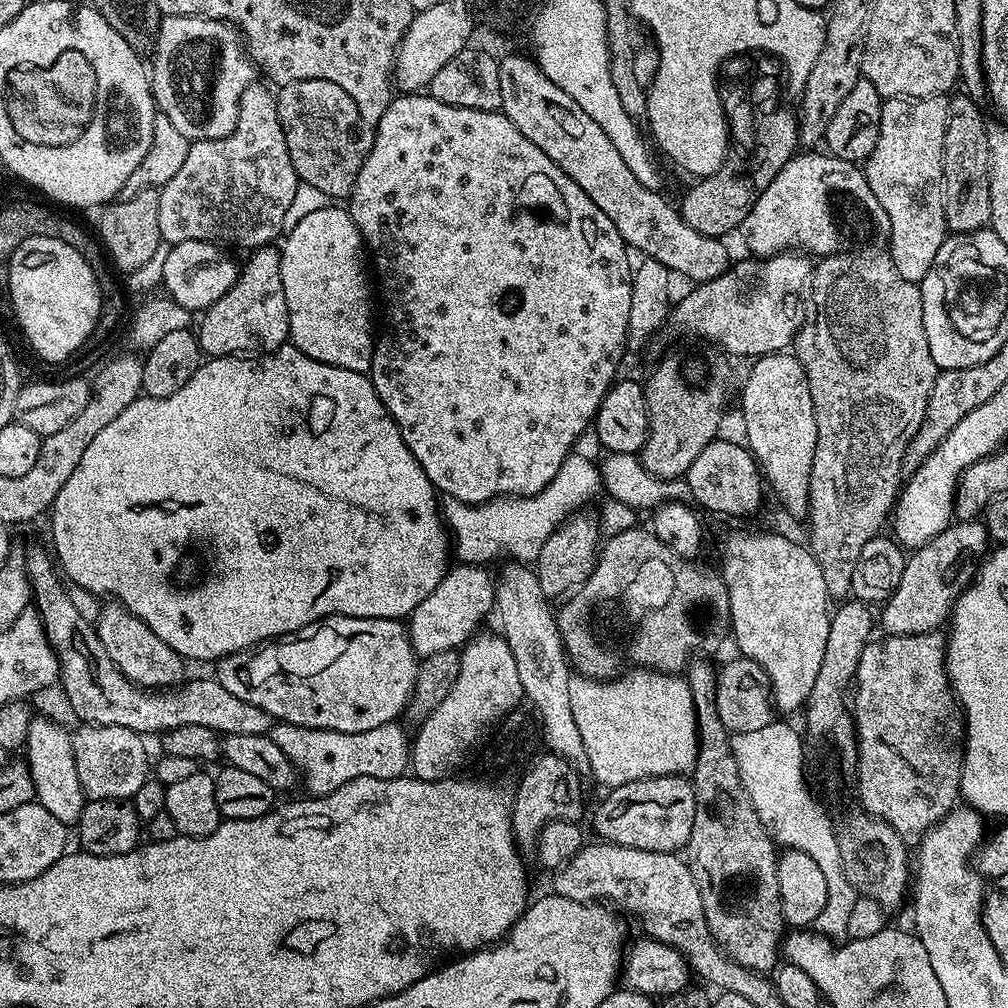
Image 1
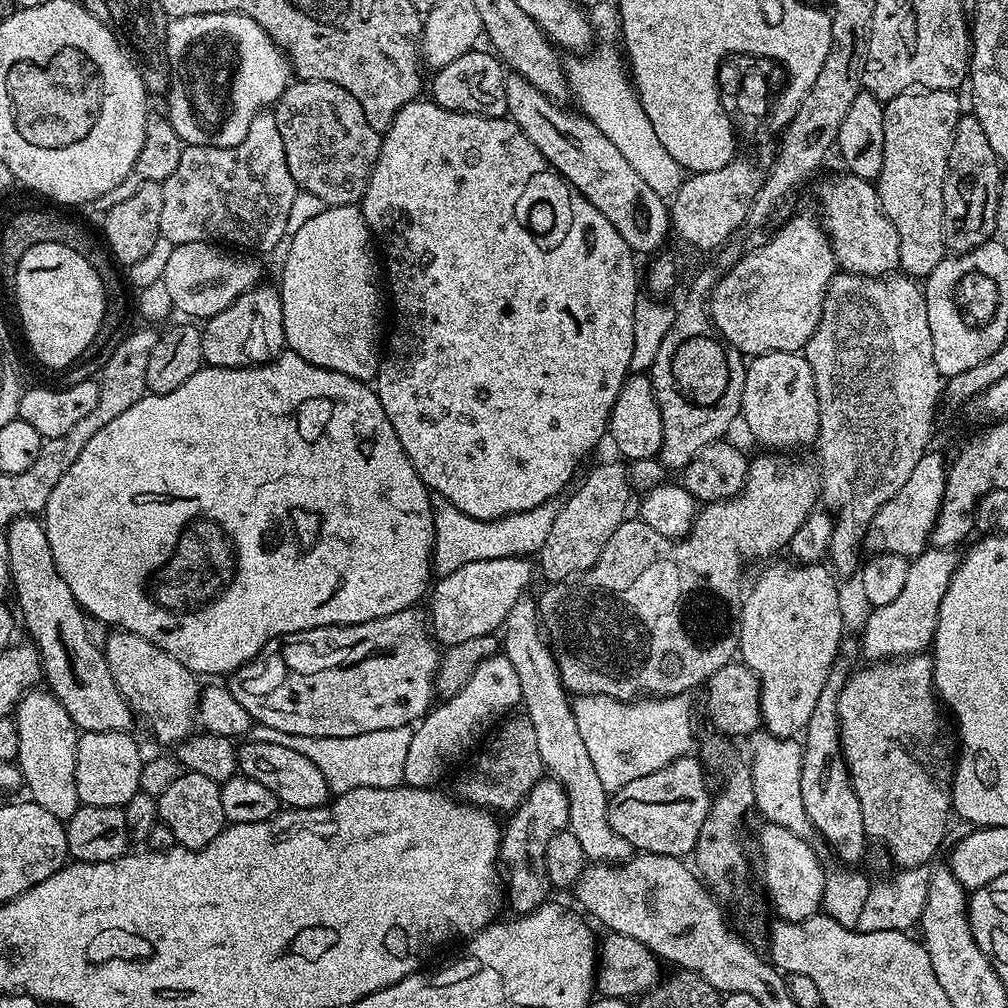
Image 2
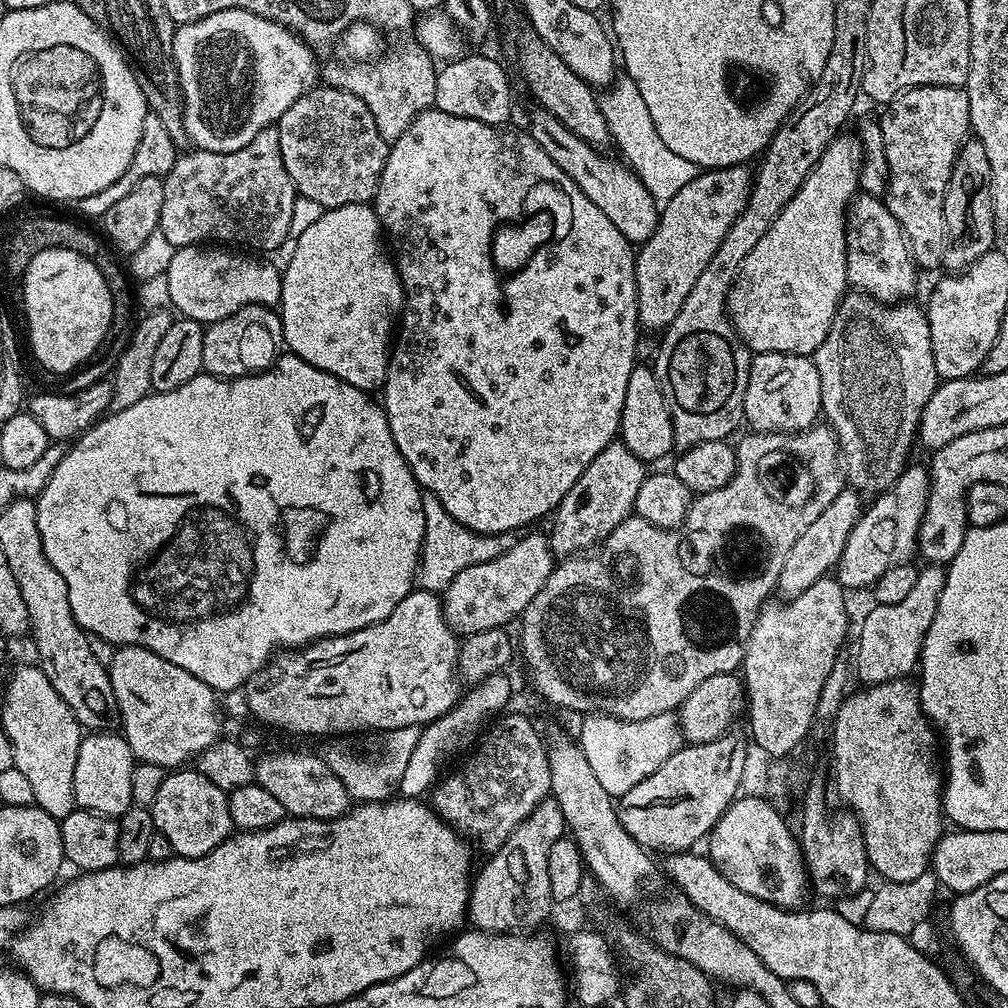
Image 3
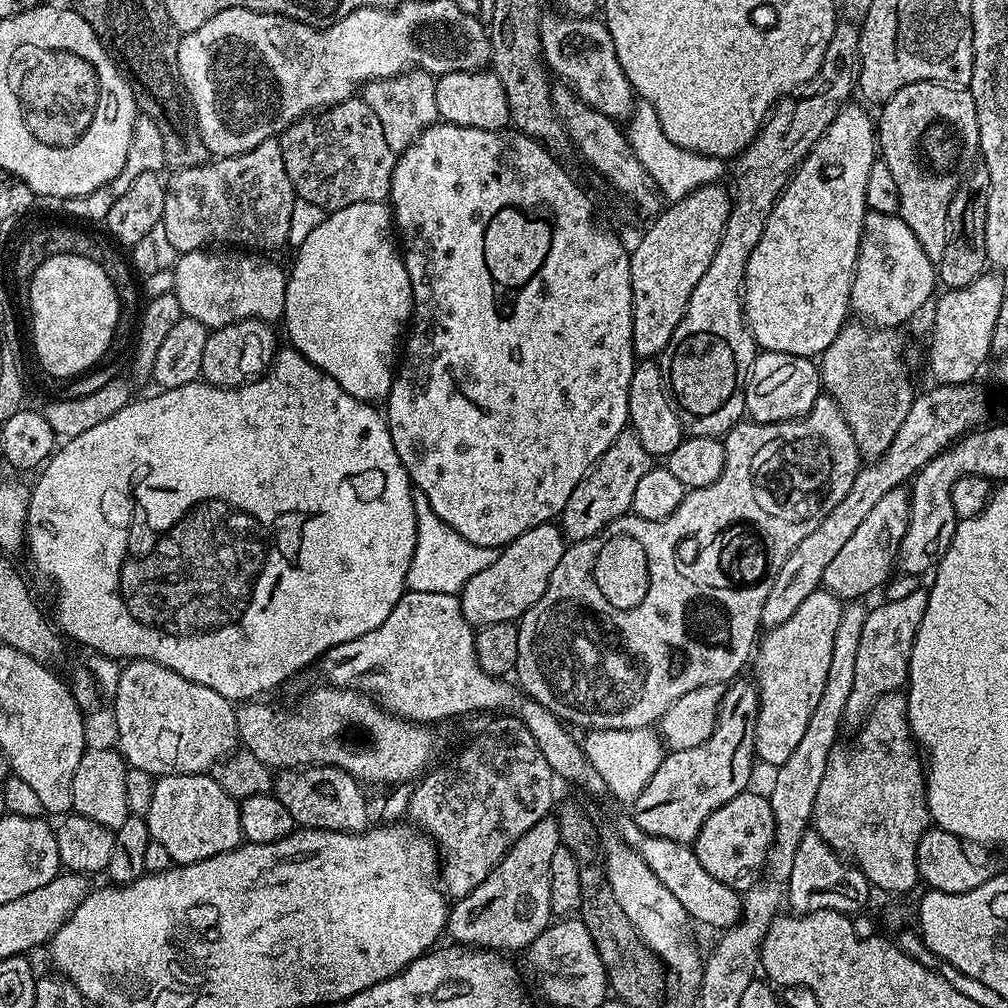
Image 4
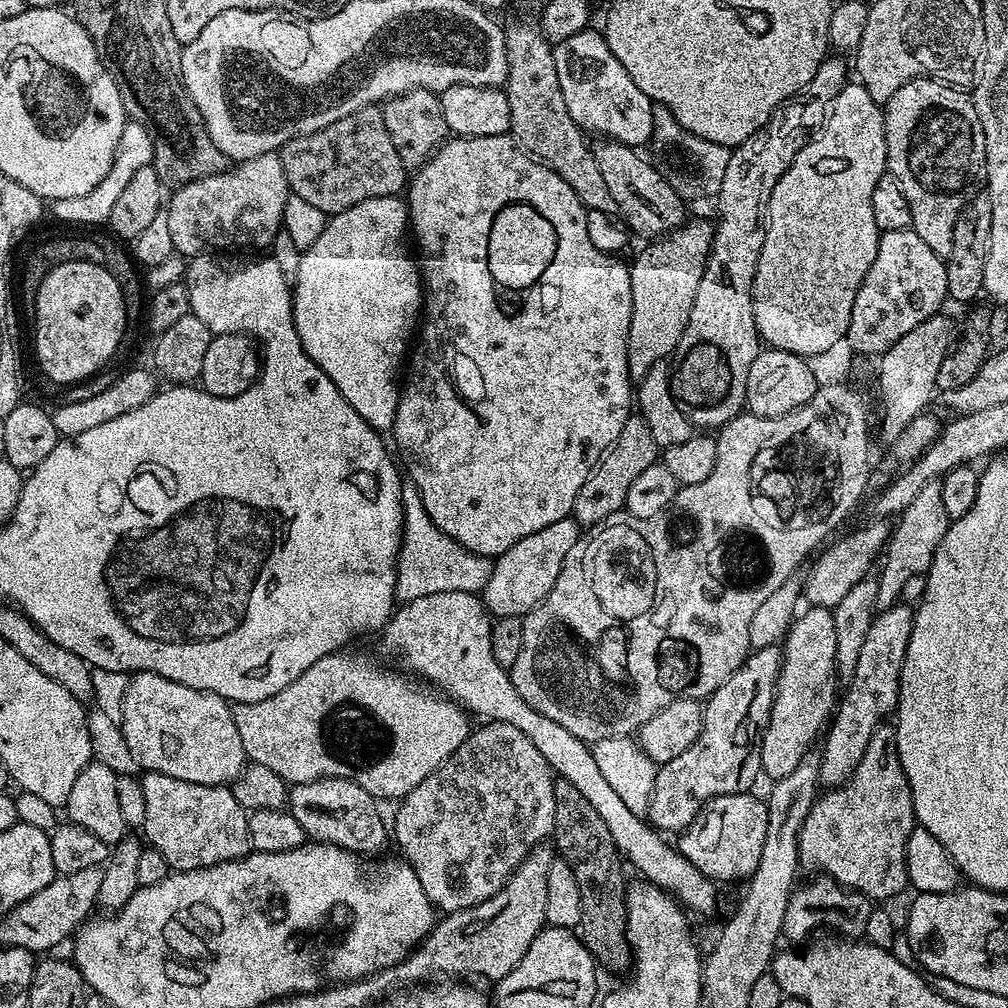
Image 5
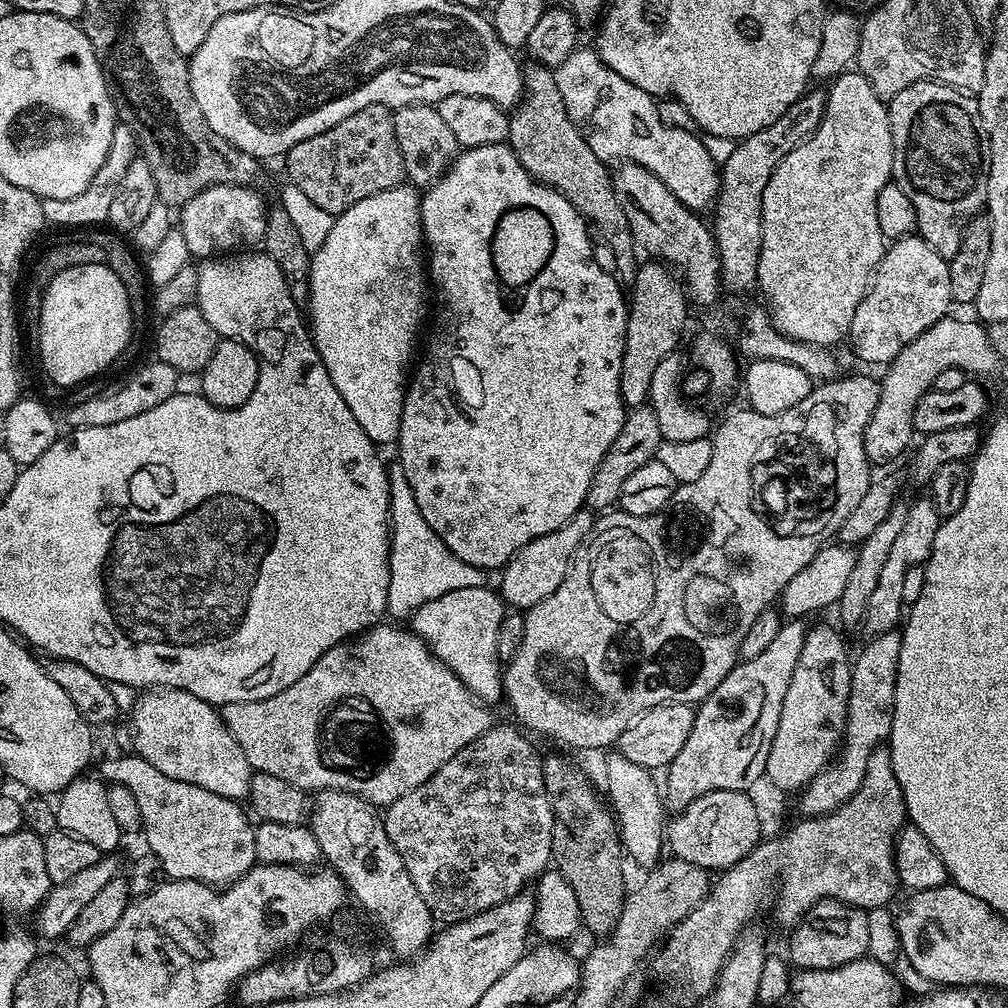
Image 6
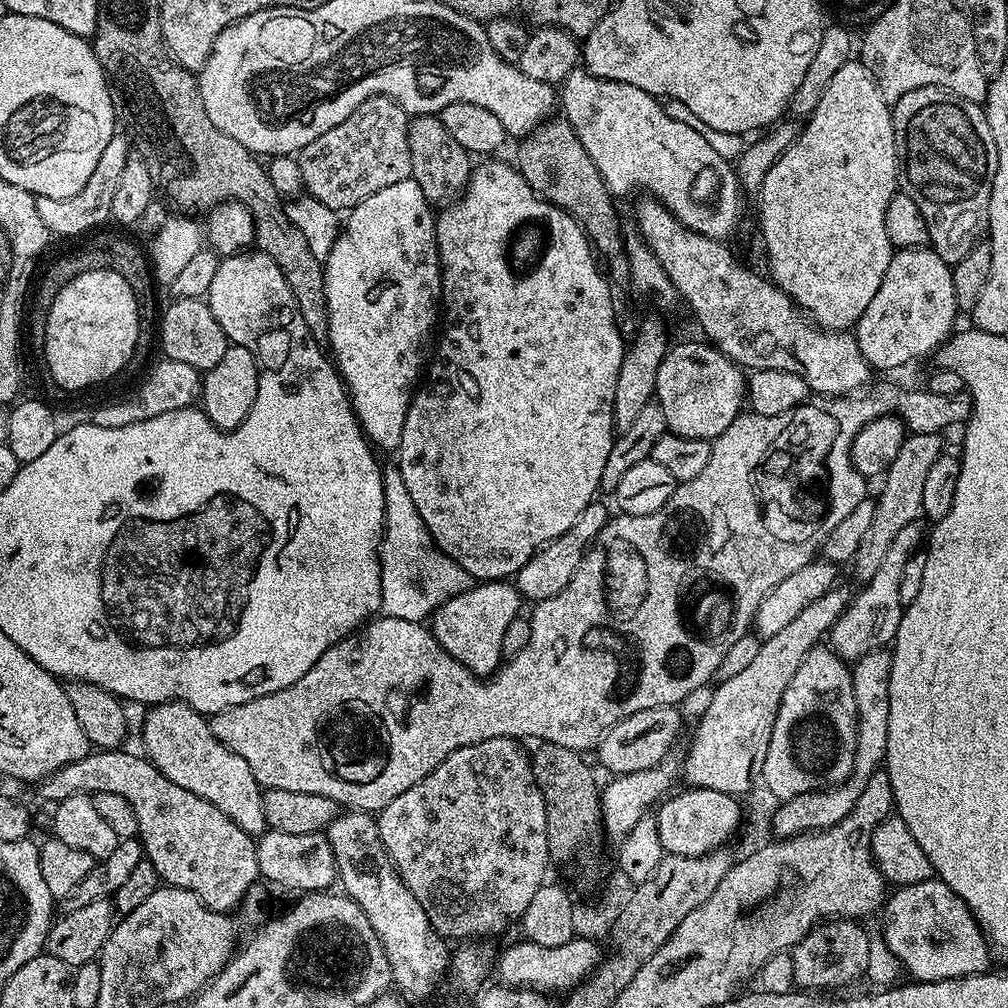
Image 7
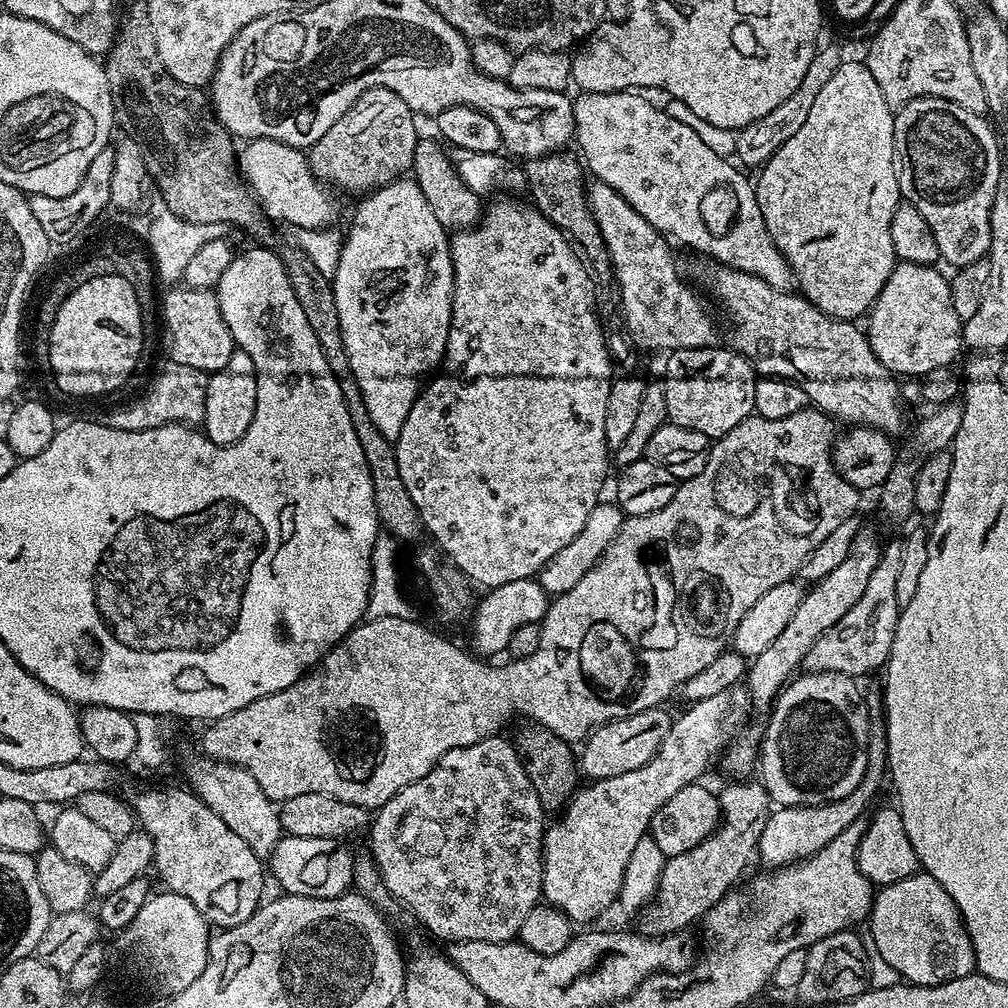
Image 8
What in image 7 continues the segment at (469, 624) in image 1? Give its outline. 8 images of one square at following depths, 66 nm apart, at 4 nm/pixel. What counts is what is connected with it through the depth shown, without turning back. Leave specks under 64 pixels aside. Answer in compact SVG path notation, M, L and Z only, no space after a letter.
M600 503L588 504L586 510L582 510L582 514L578 514L578 522L574 522L574 526L570 530L566 530L566 534L545 544L522 566L522 570L516 573L514 583L525 601L539 602L546 598L554 598L554 594L561 592L570 582L570 578L574 578L576 568L580 565L584 553L588 551L588 547L596 539L596 535L603 530L604 525L610 519L610 511L608 512L607 506Z

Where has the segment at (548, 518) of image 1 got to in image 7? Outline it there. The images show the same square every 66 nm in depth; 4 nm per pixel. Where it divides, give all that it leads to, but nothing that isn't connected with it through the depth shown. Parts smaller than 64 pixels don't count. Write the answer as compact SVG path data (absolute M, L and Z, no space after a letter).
M392 468L392 480L382 486L384 499L384 534L380 537L380 612L390 618L402 618L415 624L427 621L436 609L450 598L474 587L472 576L458 566L441 548L437 548L428 532L418 506L410 499L410 490L402 482L402 470Z

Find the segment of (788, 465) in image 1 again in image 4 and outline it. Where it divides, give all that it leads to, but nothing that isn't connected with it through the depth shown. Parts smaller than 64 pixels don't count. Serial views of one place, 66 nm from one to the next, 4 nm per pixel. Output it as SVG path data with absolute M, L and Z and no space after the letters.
M761 351L752 364L752 373L748 375L746 386L746 402L744 410L747 419L754 424L777 424L787 420L796 420L799 416L805 416L812 411L814 402L822 394L822 381L820 369L807 356L798 354L782 354L781 352Z

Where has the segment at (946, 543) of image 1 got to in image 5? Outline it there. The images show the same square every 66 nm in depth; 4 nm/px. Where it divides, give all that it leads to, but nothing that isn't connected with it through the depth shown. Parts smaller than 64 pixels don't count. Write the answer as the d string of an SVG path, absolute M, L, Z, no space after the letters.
M897 602L890 608L886 608L877 611L874 622L870 626L869 632L866 633L866 643L862 645L862 654L858 658L858 666L854 670L854 678L847 681L845 690L843 689L842 695L838 700L838 707L834 712L834 719L827 725L826 737L828 736L828 741L824 744L824 752L819 753L820 757L820 782L825 789L831 790L834 788L839 788L841 784L844 784L852 775L854 770L858 766L858 762L862 762L862 754L866 754L866 746L870 746L870 738L876 733L876 729L881 727L882 721L880 720L883 716L891 717L896 711L896 703L898 702L898 694L900 693L900 675L902 674L902 662L906 658L906 646L910 646L910 630L912 629L912 617L914 615L913 609L909 605L903 602Z

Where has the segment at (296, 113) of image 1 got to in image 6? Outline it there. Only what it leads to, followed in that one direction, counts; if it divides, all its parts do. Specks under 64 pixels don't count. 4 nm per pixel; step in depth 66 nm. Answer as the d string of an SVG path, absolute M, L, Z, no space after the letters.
M371 104L338 122L338 126L298 142L286 154L287 179L333 217L350 210L354 202L370 198L370 194L382 194L382 190L398 186L405 174L392 114L393 109L384 104Z

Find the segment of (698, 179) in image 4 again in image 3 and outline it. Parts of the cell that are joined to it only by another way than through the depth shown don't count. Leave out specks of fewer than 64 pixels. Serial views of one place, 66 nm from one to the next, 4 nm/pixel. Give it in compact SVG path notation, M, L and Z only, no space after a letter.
M617 75L610 90L605 91L598 101L602 118L606 118L610 126L614 148L621 152L619 155L623 163L635 172L655 200L665 202L672 199L682 186L694 180L698 173L696 164L686 162L686 158L674 154L674 150L670 150L670 146L666 146L666 142L658 138L658 130L654 130L654 122L650 119L650 109L647 108L638 86L634 86L628 75Z

